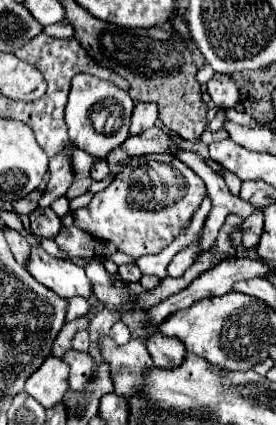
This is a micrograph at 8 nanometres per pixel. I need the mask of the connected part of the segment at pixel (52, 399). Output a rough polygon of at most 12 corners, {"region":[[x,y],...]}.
{"region":[[49,356],[25,382],[25,392],[53,408],[69,388],[69,366]]}

